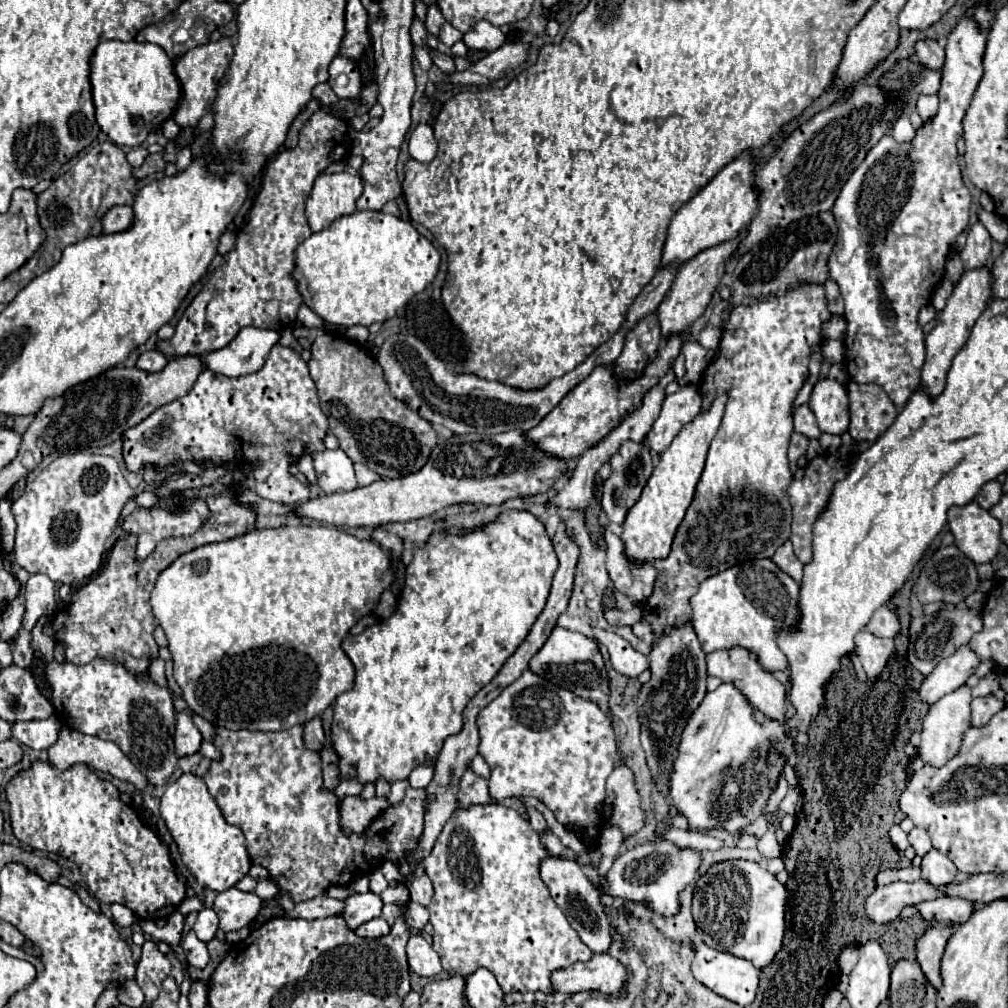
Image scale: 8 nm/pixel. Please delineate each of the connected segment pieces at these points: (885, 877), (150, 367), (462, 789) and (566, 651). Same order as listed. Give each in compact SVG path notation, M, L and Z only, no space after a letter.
M885 868L885 870L881 870L881 872L877 874L875 884L877 884L877 886L887 886L887 884L897 882L897 880L903 880L903 882L915 882L915 880L905 878L905 872L909 872L907 876L911 876L911 868L899 868L899 870L895 870L895 868Z
M149 350L149 352L143 352L137 360L137 368L141 370L147 370L147 372L159 372L163 370L167 364L167 358L165 354L161 354L159 350Z
M471 768L463 772L459 778L459 790L457 790L457 808L469 808L473 804L493 804L495 800L489 796L487 780L473 774Z
M555 626L541 650L529 660L527 668L533 674L557 684L559 688L565 688L589 702L595 702L603 712L609 712L609 680L603 666L603 658L597 642L587 638L585 634Z

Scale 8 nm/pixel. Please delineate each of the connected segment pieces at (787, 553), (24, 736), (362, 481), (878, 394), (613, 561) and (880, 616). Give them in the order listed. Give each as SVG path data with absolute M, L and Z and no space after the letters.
M785 542L783 546L779 546L771 560L773 560L783 572L787 572L795 582L801 582L801 576L803 576L803 562L797 560L797 556L793 554L791 542Z
M55 716L47 720L31 720L31 722L15 722L13 726L13 738L21 744L33 748L33 750L45 750L57 742L61 720Z
M355 464L355 472L357 472L357 482L359 482L359 486L369 486L369 484L373 484L373 482L377 482L377 480L381 478L379 474L371 472L369 468L365 468L365 466L361 466L361 464Z
M847 384L851 404L849 434L857 442L875 442L897 418L899 410L877 384Z
M605 532L607 542L607 572L621 594L625 594L635 606L645 604L653 592L657 570L653 564L633 564L623 554L623 542L619 536Z
M881 606L873 614L867 630L875 636L881 636L881 638L893 638L899 632L899 620L887 606Z

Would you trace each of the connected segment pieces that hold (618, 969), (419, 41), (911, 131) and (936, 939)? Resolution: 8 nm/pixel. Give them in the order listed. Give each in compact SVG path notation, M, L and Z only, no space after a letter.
M595 954L587 962L577 962L561 972L553 972L553 990L573 994L581 990L599 990L605 994L623 994L627 980L625 966L609 954Z
M415 18L413 20L413 26L411 26L411 34L413 34L413 44L415 46L421 46L421 48L425 48L429 54L431 54L431 48L427 46L427 30L425 30L425 26Z
M903 114L903 116L893 124L893 128L889 130L889 134L891 134L897 142L909 142L909 140L913 140L913 136L915 136L915 128L911 126L909 116Z
M929 928L917 940L917 962L921 964L921 970L925 972L925 976L937 990L941 988L939 962L941 962L941 956L943 956L943 950L951 932L953 932L951 928Z

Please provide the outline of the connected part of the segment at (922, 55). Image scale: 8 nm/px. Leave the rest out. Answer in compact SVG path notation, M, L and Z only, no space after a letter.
M933 38L917 40L917 44L915 44L915 60L919 64L931 68L931 70L937 70L945 62L945 50L943 50L941 42L937 42Z

